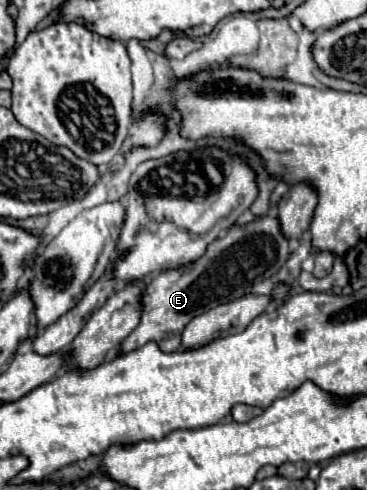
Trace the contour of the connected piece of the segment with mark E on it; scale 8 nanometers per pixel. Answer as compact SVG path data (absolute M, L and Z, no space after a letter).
M262 215L244 227L232 225L224 237L218 237L208 245L206 253L198 261L180 265L178 269L166 269L150 279L142 297L140 325L122 341L120 353L138 349L146 341L156 341L162 351L180 349L180 335L190 319L204 311L210 311L212 307L234 301L234 297L238 299L242 295L248 295L252 291L250 281L252 285L256 285L264 279L274 277L284 267L288 257L288 237L282 237L276 217Z

